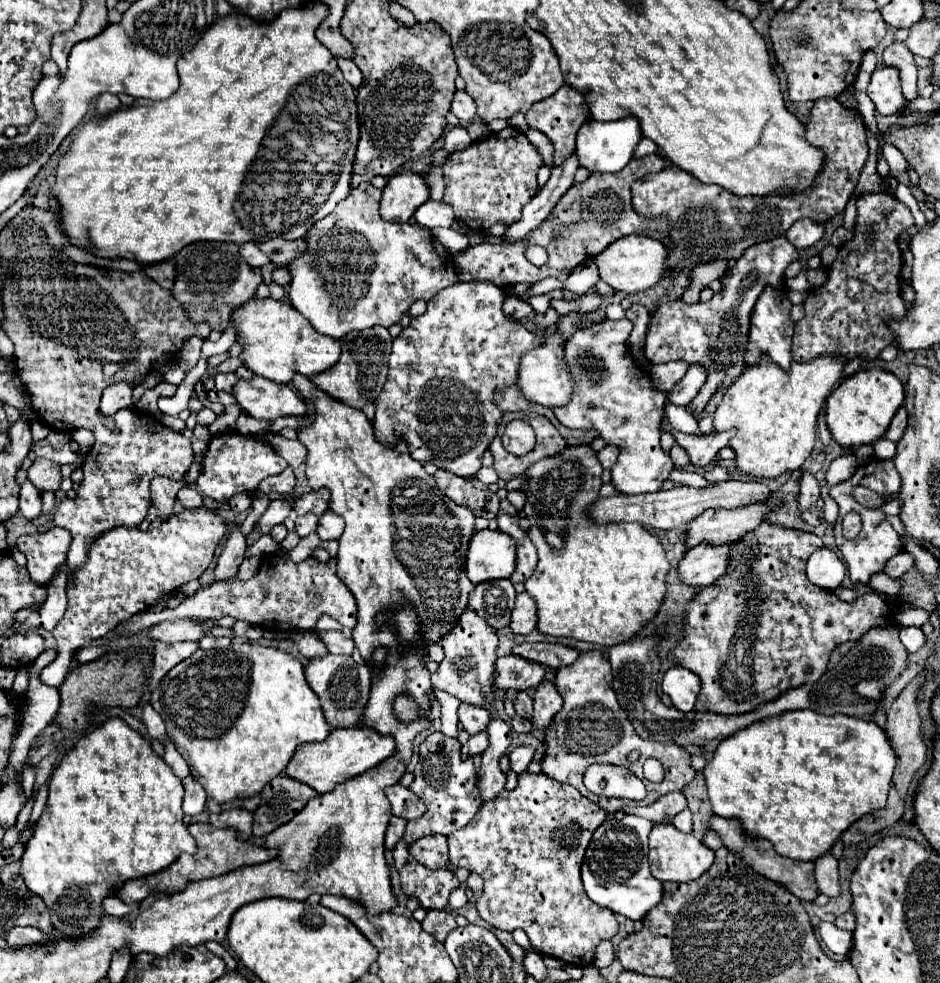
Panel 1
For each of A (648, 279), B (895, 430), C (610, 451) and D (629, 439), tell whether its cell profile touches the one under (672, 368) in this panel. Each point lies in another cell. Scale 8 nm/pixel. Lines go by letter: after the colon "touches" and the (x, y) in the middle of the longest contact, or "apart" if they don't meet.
A: apart
B: apart
C: apart
D: touches (653, 383)

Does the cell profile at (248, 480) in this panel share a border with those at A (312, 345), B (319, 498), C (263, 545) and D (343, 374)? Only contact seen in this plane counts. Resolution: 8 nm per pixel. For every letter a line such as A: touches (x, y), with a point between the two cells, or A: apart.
A: apart
B: apart
C: apart
D: apart

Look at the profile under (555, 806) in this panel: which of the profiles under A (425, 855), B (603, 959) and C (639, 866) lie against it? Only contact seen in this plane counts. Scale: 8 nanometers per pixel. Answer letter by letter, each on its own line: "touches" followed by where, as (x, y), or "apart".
A: touches (448, 853)
B: touches (596, 948)
C: touches (580, 872)

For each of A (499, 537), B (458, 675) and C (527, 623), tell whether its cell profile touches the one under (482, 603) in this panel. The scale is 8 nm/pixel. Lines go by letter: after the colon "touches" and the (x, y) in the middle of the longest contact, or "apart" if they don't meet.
A: touches (491, 579)
B: touches (482, 617)
C: touches (512, 610)

